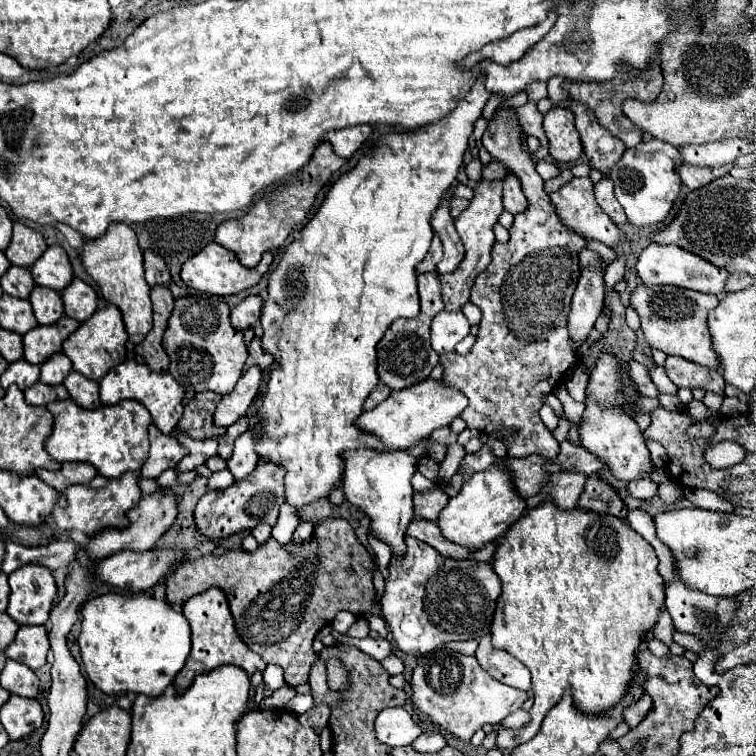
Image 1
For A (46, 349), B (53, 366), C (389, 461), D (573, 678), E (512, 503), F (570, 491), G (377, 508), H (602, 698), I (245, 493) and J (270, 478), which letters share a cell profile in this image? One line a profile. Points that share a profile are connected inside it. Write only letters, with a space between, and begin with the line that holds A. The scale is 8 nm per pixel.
A
B
C G
D H
E
F
I J

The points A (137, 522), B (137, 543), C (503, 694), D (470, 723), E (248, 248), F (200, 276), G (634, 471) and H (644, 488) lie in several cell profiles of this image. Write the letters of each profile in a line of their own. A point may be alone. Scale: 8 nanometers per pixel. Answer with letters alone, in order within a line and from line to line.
A B
C D
E
F
G
H

